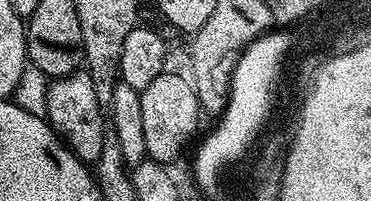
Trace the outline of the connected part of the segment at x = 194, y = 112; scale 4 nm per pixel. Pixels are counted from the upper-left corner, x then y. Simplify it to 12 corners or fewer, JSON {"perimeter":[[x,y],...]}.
{"perimeter":[[165,72],[140,91],[146,155],[171,164],[200,130],[196,87]]}

